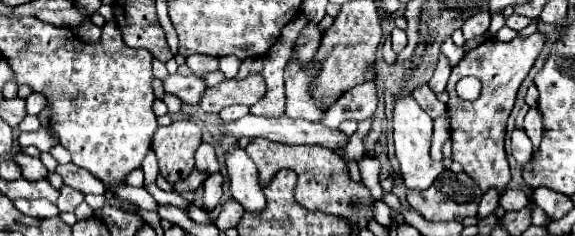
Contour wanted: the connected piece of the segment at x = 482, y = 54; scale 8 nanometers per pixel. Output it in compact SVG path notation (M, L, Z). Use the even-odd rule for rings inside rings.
M540 33L526 39L516 37L510 43L492 39L468 51L450 73L446 91L450 95L448 107L452 109L452 161L458 161L484 193L490 189L502 191L510 183L510 167L504 153L506 119L514 107L518 87L522 85L542 47L544 37ZM466 75L474 75L482 83L482 93L476 101L464 101L456 95L456 83Z

